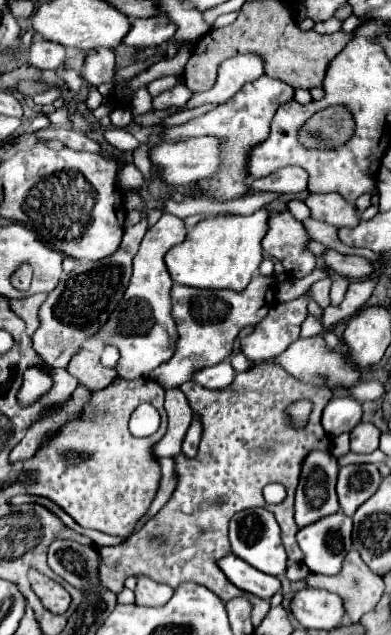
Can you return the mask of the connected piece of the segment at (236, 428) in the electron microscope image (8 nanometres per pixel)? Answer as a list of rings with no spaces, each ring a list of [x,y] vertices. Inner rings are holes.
[[[274,360],[237,373],[234,382],[226,390],[211,390],[194,381],[184,383],[181,388],[192,411],[202,416],[203,436],[198,454],[194,458],[188,458],[182,452],[174,456],[178,484],[166,506],[154,518],[150,518],[126,542],[117,546],[98,547],[99,581],[102,587],[118,594],[124,588],[124,580],[128,576],[148,576],[174,588],[180,582],[190,580],[210,588],[224,602],[228,602],[230,598],[242,594],[216,564],[218,558],[232,554],[228,542],[228,522],[244,508],[272,506],[266,504],[262,496],[262,488],[270,482],[280,482],[286,486],[286,500],[272,506],[272,512],[282,528],[282,544],[290,562],[302,562],[302,550],[296,544],[298,528],[294,524],[294,490],[298,486],[300,466],[306,454],[312,450],[332,448],[332,438],[328,438],[324,432],[320,416],[334,392],[330,388],[314,388],[294,380]],[[300,398],[310,398],[314,408],[308,426],[304,430],[292,430],[284,422],[284,408]],[[262,444],[266,444],[266,452],[262,452]],[[186,506],[206,508],[188,510]],[[112,552],[116,552],[117,559],[108,558]]]

